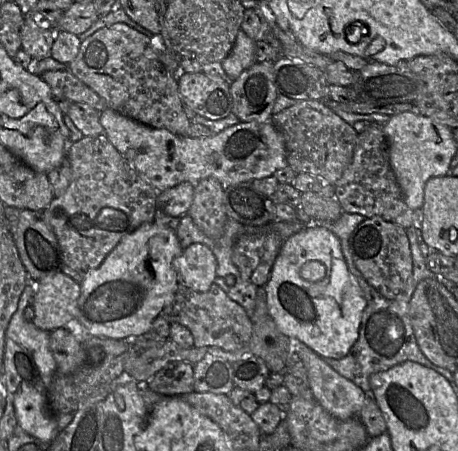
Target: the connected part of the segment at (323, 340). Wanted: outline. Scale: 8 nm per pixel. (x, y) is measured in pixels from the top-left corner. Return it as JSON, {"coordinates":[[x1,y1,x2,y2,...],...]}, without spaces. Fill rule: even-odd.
{"coordinates":[[308,225,284,240,264,288,267,309,278,330,289,338,296,338,323,359,343,358,357,341,366,299,343,257,339,239,327,228],[310,261,319,261,325,266,326,274,322,280,311,282,301,277,301,268]]}

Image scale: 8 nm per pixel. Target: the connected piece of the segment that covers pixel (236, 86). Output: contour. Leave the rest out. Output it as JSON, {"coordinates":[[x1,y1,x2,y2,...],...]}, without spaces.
{"coordinates":[[255,62,230,82,231,112,240,122,271,121,277,97,273,62]]}

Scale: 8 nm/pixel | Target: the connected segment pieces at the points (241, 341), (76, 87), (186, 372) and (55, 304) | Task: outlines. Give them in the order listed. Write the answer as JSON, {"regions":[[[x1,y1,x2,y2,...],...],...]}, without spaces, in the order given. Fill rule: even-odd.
{"regions":[[[179,279,177,291,161,315,170,323,187,327,193,336,195,347,211,346,234,351,246,346,252,336,252,321,244,308,231,300,216,283,206,292,196,292,180,283]],[[68,70,47,71,40,77,49,85,56,100,85,103,98,112,108,109,107,103,102,97,77,79]],[[170,362,145,386,163,396,182,396,194,391,194,370,189,362]],[[62,272,49,274,37,282,38,290,33,298,33,323,47,331,64,328,69,320,76,317,80,283]]]}

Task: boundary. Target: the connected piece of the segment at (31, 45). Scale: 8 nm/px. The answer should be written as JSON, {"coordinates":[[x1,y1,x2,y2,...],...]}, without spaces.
{"coordinates":[[26,15,21,28,22,49,33,60,50,57,51,48,55,40,55,32,45,24,39,24,31,15]]}

